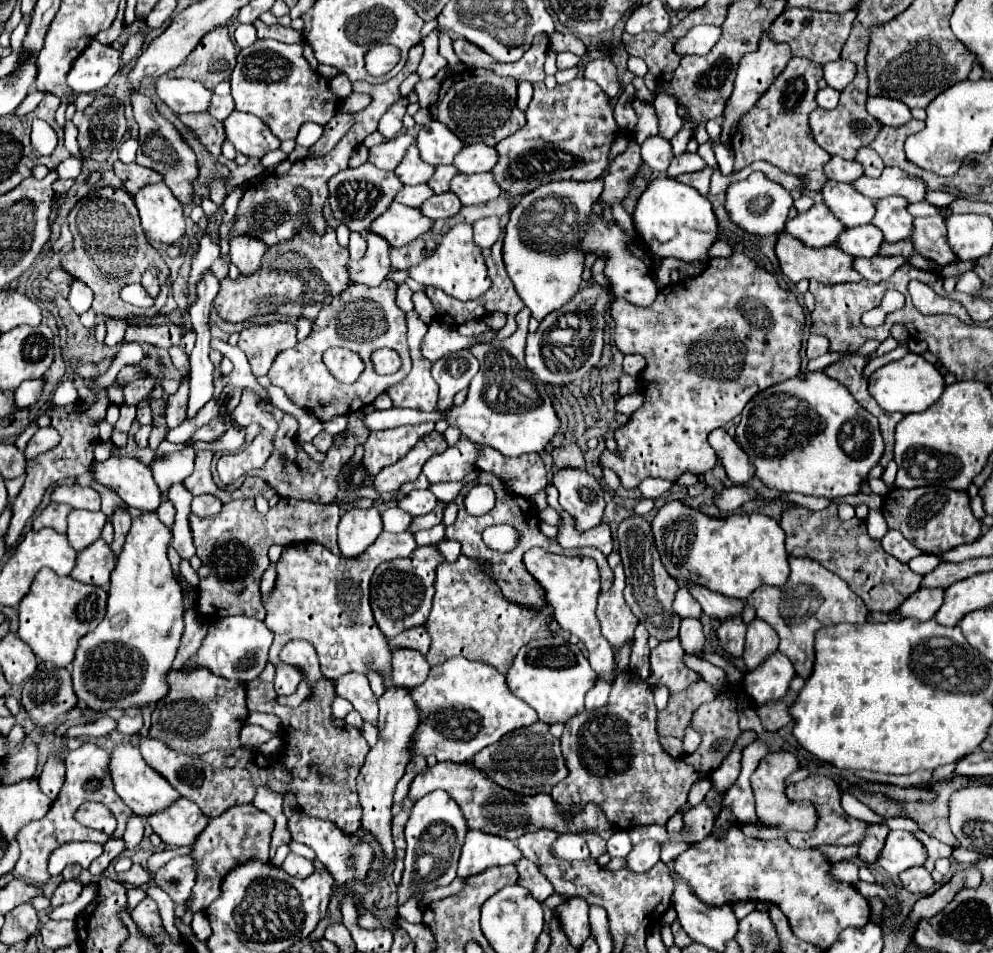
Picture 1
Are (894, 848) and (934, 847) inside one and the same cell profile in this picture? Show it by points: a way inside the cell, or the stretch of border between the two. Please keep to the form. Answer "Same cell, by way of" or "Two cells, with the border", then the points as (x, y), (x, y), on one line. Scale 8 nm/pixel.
Two cells, with the border (914, 833), (914, 836), (924, 844), (924, 848), (926, 848), (928, 853), (928, 859), (924, 865)

